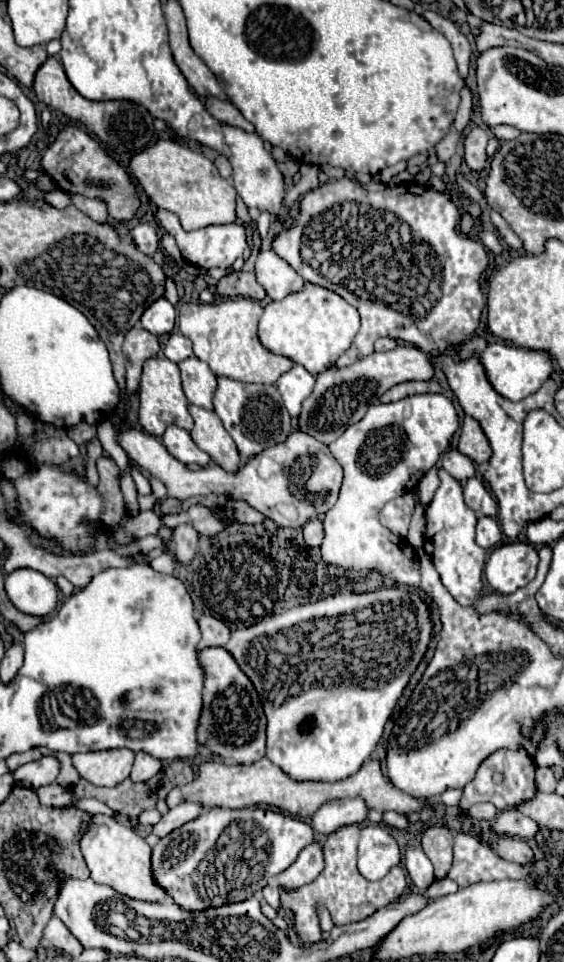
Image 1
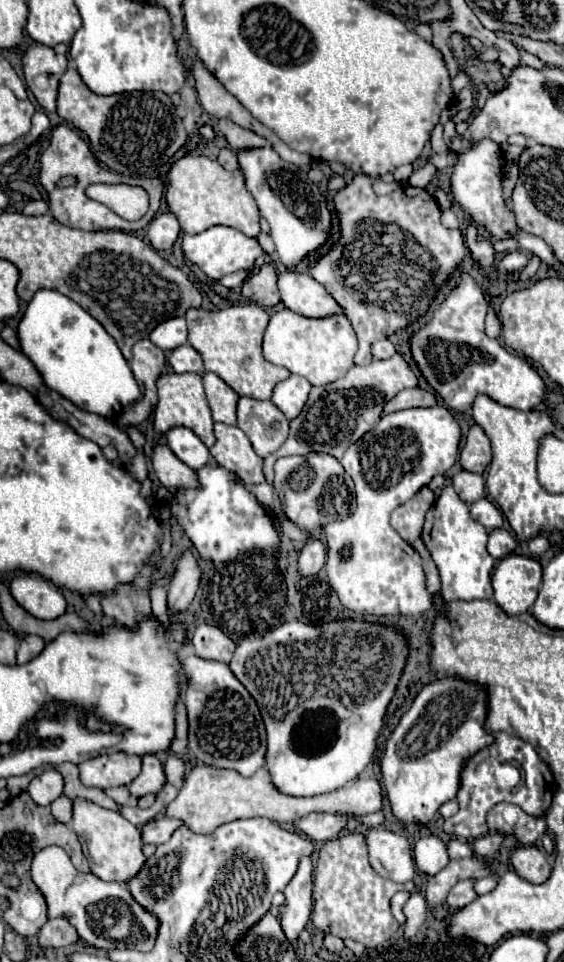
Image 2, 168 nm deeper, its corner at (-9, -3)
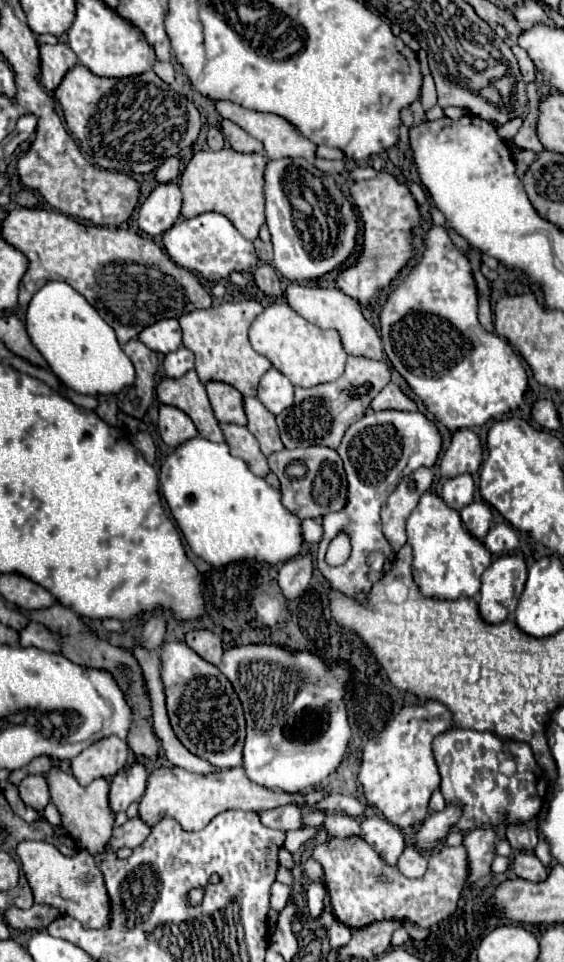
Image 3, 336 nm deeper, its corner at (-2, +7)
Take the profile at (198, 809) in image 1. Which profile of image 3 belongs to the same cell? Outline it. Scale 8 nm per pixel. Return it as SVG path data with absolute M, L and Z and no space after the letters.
M140 816L130 818L128 822L124 822L122 826L118 826L114 830L114 836L110 840L110 850L108 852L116 852L122 846L136 848L136 846L140 846L146 840L146 836L150 832L152 832L152 826L148 826Z

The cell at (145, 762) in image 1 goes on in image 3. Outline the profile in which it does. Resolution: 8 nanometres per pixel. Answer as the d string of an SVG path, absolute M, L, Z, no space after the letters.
M142 762L120 770L110 782L110 808L118 814L134 800L140 800L148 782L148 768Z

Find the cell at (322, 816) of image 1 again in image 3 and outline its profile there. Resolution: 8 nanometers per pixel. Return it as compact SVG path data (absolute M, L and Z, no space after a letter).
M288 804L288 806L280 806L274 810L266 810L258 814L262 824L268 828L278 828L278 830L298 830L304 826L304 812L300 806Z

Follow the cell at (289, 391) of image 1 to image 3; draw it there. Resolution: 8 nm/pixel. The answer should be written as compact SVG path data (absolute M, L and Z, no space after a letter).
M270 368L258 384L258 400L272 414L278 416L282 410L292 406L292 398L294 398L292 382L288 382L288 378L284 374L280 374L280 370Z

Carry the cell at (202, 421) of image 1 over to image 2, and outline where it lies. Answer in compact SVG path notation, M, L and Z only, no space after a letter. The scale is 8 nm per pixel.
M215 424L215 446L211 448L211 456L223 464L225 468L235 468L237 476L247 484L265 482L263 474L263 458L255 454L247 434L237 426Z

